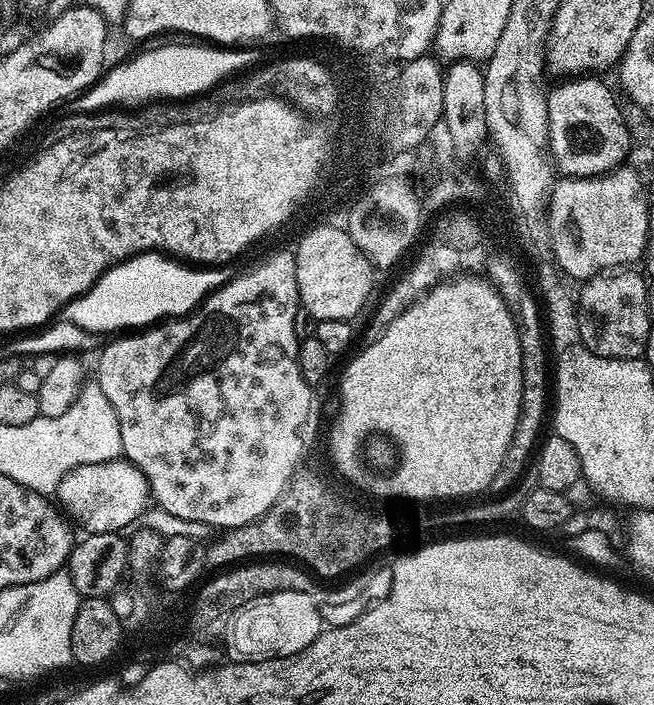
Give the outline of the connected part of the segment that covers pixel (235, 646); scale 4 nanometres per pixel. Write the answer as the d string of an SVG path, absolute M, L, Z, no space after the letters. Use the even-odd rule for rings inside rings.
M278 591L258 597L233 612L228 623L227 659L233 663L275 660L300 653L324 630L317 599L302 592Z

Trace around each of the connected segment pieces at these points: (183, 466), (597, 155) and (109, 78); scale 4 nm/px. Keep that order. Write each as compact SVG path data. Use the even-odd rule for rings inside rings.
M291 251L288 252L276 252L273 256L268 256L261 262L257 268L252 268L249 272L233 275L232 279L217 288L211 294L205 296L202 303L195 310L189 312L187 315L182 315L179 318L169 319L167 322L157 323L155 326L149 327L147 330L137 331L135 334L124 334L119 338L121 340L109 339L107 343L100 348L96 357L96 376L94 376L94 382L99 385L100 389L106 398L110 398L110 406L114 406L114 414L118 414L118 426L122 430L122 456L127 460L131 467L142 470L142 474L148 480L148 486L150 489L150 496L153 501L162 510L166 510L170 514L174 514L178 518L190 518L194 522L206 522L210 523L210 504L212 506L218 506L218 500L216 496L224 492L226 488L226 468L230 468L230 464L234 462L234 458L240 460L240 456L248 456L244 452L274 452L274 446L306 446L306 436L300 431L304 428L304 423L308 420L308 415L312 412L312 392L314 392L313 385L306 382L306 378L302 378L302 370L298 366L298 350L300 349L300 339L294 334L294 314L298 314L298 310L302 307L300 303L300 295L298 294L298 278L296 277L296 258Z
M581 75L568 78L556 89L547 93L548 98L548 150L552 153L552 162L557 173L568 178L591 178L611 173L625 163L628 151L632 148L634 137L628 131L621 112L621 101L595 75Z
M184 42L188 44L166 44L116 65L111 68L84 92L73 97L69 111L93 112L117 106L142 104L146 100L160 96L170 96L172 100L182 100L203 95L211 91L222 81L259 65L263 58L256 46L233 48L217 46L204 42Z

